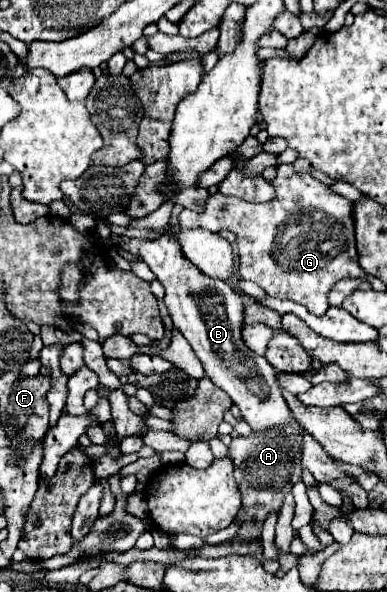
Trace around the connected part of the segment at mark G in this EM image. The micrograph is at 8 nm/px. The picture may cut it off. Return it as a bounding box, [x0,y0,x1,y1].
[178,165,364,315]

